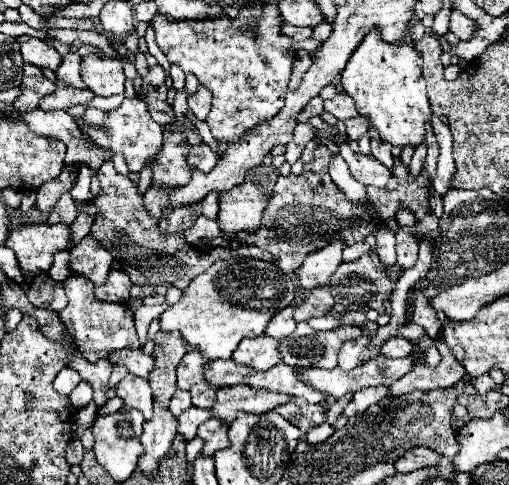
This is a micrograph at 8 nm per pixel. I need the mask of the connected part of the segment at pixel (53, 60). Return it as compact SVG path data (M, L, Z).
M21 36L19 44L21 44L21 56L25 62L35 64L35 66L45 66L53 72L57 72L57 68L61 66L61 54L53 46L45 44L43 40Z

